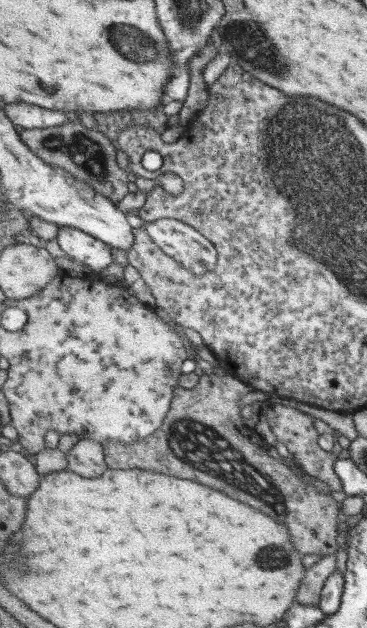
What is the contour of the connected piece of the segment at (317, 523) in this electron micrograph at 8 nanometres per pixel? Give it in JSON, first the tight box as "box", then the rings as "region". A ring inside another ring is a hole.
{"box":[102,373,342,556],"region":[[[213,373],[201,376],[194,388],[177,387],[174,391],[170,413],[163,426],[153,435],[134,443],[102,443],[109,467],[131,470],[133,467],[143,465],[147,469],[151,461],[151,465],[161,473],[181,477],[181,479],[190,479],[203,483],[207,487],[219,489],[227,495],[233,495],[233,499],[249,503],[251,507],[257,507],[259,511],[275,517],[277,522],[283,523],[291,531],[293,543],[301,555],[311,555],[311,553],[321,556],[337,555],[337,535],[342,519],[340,504],[330,494],[326,495],[324,491],[319,492],[311,484],[303,481],[279,459],[268,455],[262,442],[241,423],[243,405],[239,404],[239,398],[253,391],[255,389],[246,383],[245,379],[231,373],[223,377]]]}

